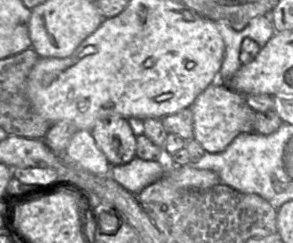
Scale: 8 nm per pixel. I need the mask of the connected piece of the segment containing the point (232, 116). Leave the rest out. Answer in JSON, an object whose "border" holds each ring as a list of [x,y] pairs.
{"border":[[[216,80],[203,90],[190,106],[193,113],[194,139],[197,140],[205,151],[219,153],[241,133],[245,122],[245,96],[236,92],[221,81]]]}

